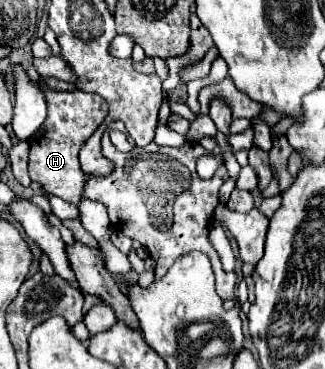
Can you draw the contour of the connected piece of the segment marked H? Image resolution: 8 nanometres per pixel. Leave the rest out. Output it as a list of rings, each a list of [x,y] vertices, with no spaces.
[[[41,84],[41,88],[49,103],[49,115],[43,127],[37,131],[37,135],[29,139],[29,145],[31,145],[29,177],[31,181],[41,183],[41,187],[47,193],[57,195],[63,201],[77,207],[81,203],[81,197],[83,197],[81,193],[85,187],[85,177],[81,173],[77,153],[83,147],[83,143],[89,139],[89,135],[93,135],[97,127],[105,121],[105,115],[109,113],[109,109],[105,99],[101,99],[99,95],[93,95],[91,99],[89,93],[83,93],[79,89],[74,90],[73,93],[55,93],[55,90],[45,84]]]

